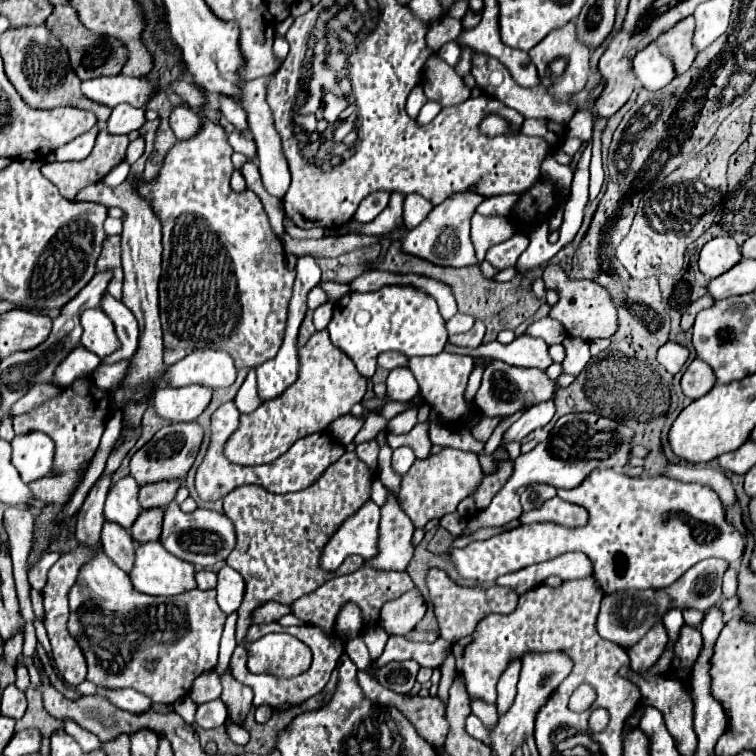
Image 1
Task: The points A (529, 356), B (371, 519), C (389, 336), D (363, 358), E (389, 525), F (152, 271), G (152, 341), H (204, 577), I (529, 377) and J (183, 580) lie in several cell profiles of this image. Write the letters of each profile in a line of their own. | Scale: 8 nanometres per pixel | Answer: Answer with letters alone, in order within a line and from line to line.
A
B
C D
E
F G
H
I
J

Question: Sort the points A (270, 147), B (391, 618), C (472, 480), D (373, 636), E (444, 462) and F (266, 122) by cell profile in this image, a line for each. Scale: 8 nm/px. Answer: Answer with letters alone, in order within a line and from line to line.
A F
B
C E
D

